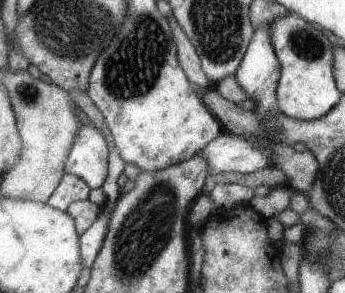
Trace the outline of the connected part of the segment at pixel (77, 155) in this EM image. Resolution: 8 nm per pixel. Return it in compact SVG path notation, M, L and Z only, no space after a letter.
M91 122L82 124L68 157L67 172L89 183L92 189L101 187L109 174L108 154L104 132Z

